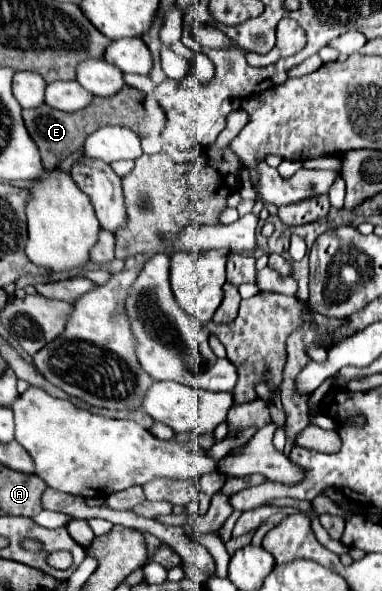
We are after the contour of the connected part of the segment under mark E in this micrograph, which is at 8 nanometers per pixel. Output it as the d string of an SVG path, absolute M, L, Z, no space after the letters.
M123 88L119 92L119 96L111 96L111 98L93 98L93 104L89 104L89 108L83 108L79 112L61 112L55 108L49 108L47 104L43 104L41 108L35 110L23 110L23 118L25 118L25 126L31 134L31 138L35 140L35 144L41 150L41 158L43 158L43 166L47 170L55 170L71 152L83 148L85 138L89 134L93 134L103 122L105 126L125 126L129 130L133 130L139 138L151 134L151 118L143 106L145 102L145 94L135 90L135 88Z

